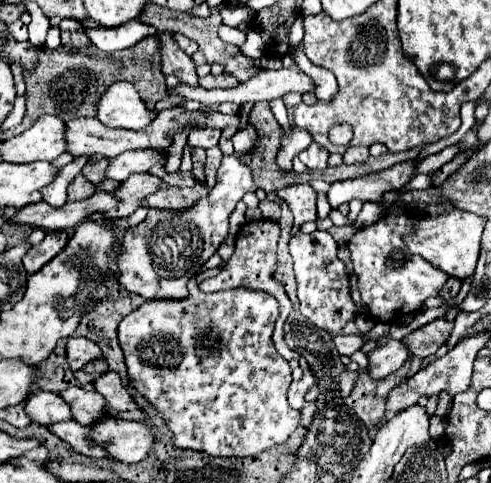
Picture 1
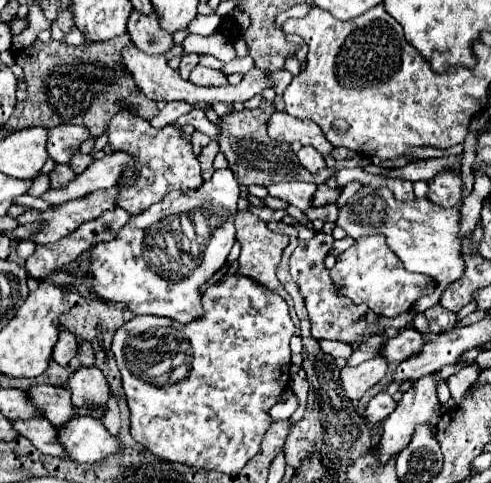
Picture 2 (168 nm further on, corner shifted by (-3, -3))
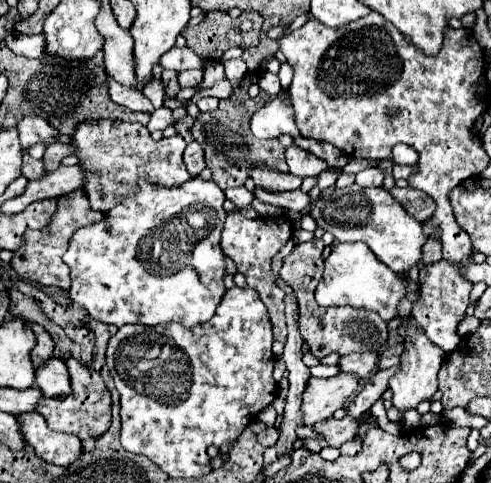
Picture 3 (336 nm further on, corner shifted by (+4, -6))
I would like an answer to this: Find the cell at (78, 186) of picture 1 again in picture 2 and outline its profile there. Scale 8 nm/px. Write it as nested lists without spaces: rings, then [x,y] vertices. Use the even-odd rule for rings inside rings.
[[[56,165],[52,171],[50,171],[50,187],[54,187],[54,189],[58,189],[58,187],[62,187],[62,185],[66,185],[70,179],[74,179],[76,177],[76,173],[68,167],[68,165]]]

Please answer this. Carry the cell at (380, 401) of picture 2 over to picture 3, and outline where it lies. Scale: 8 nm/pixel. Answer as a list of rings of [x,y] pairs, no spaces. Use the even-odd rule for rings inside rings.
[[[361,414],[359,418],[353,418],[353,416],[349,418],[349,416],[345,416],[345,418],[341,418],[341,420],[329,418],[329,420],[325,420],[325,422],[315,424],[313,428],[317,430],[317,434],[321,434],[321,436],[327,440],[329,446],[339,448],[345,440],[355,438],[357,432],[359,432],[359,428],[361,428],[363,424],[367,424],[367,420],[369,420],[367,414]]]

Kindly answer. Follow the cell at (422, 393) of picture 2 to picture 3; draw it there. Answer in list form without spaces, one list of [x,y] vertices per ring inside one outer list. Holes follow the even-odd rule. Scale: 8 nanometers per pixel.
[[[407,280],[407,286],[409,286],[409,290],[407,290],[405,302],[401,304],[401,310],[399,310],[399,316],[403,318],[403,324],[399,326],[399,334],[405,338],[407,348],[401,356],[401,364],[403,364],[401,372],[395,374],[389,382],[389,388],[393,390],[393,406],[399,412],[415,410],[421,402],[433,398],[433,394],[437,392],[437,372],[439,372],[443,358],[445,358],[445,352],[439,346],[433,346],[433,342],[429,342],[429,338],[425,338],[425,334],[421,330],[417,330],[415,326],[409,326],[409,314],[411,314],[411,308],[413,308],[417,294],[415,294],[415,284],[411,280]]]

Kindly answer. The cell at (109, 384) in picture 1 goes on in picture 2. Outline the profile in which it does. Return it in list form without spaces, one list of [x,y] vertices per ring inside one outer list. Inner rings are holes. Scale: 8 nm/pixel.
[[[80,365],[64,383],[64,389],[70,391],[72,395],[72,405],[82,407],[102,407],[106,409],[110,387],[106,377],[98,367],[84,367]]]

